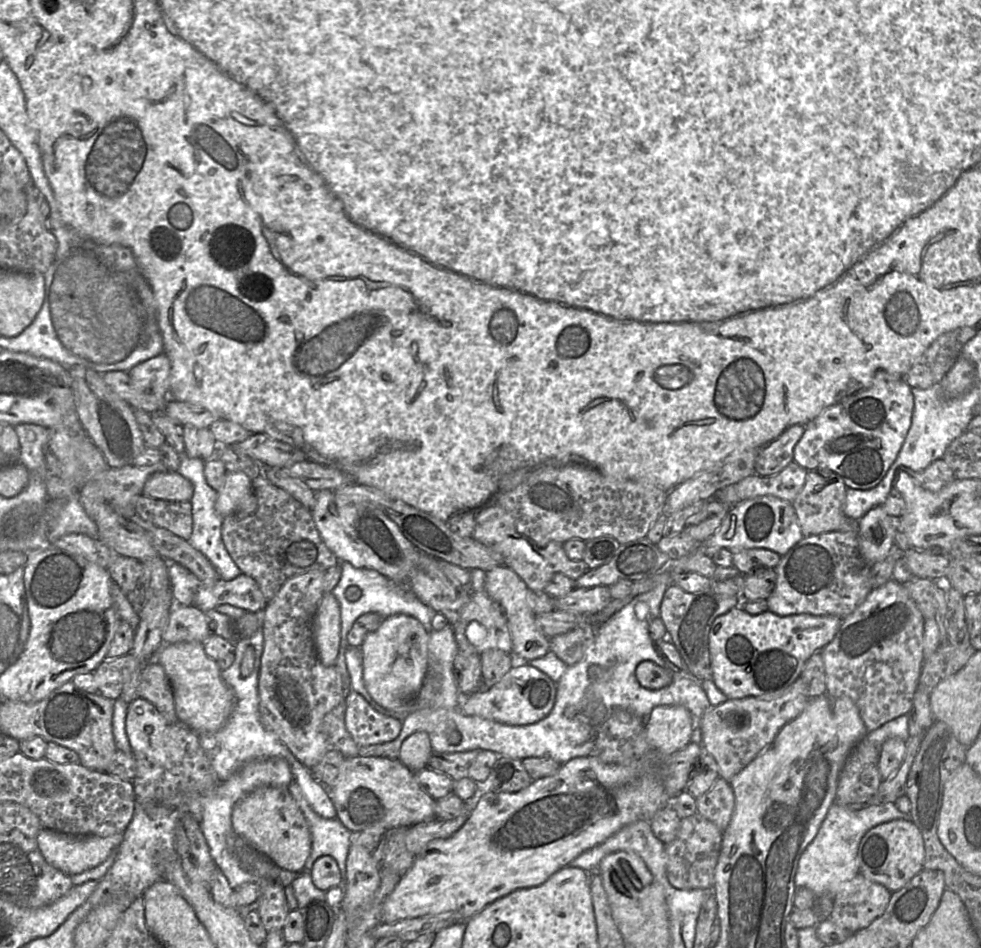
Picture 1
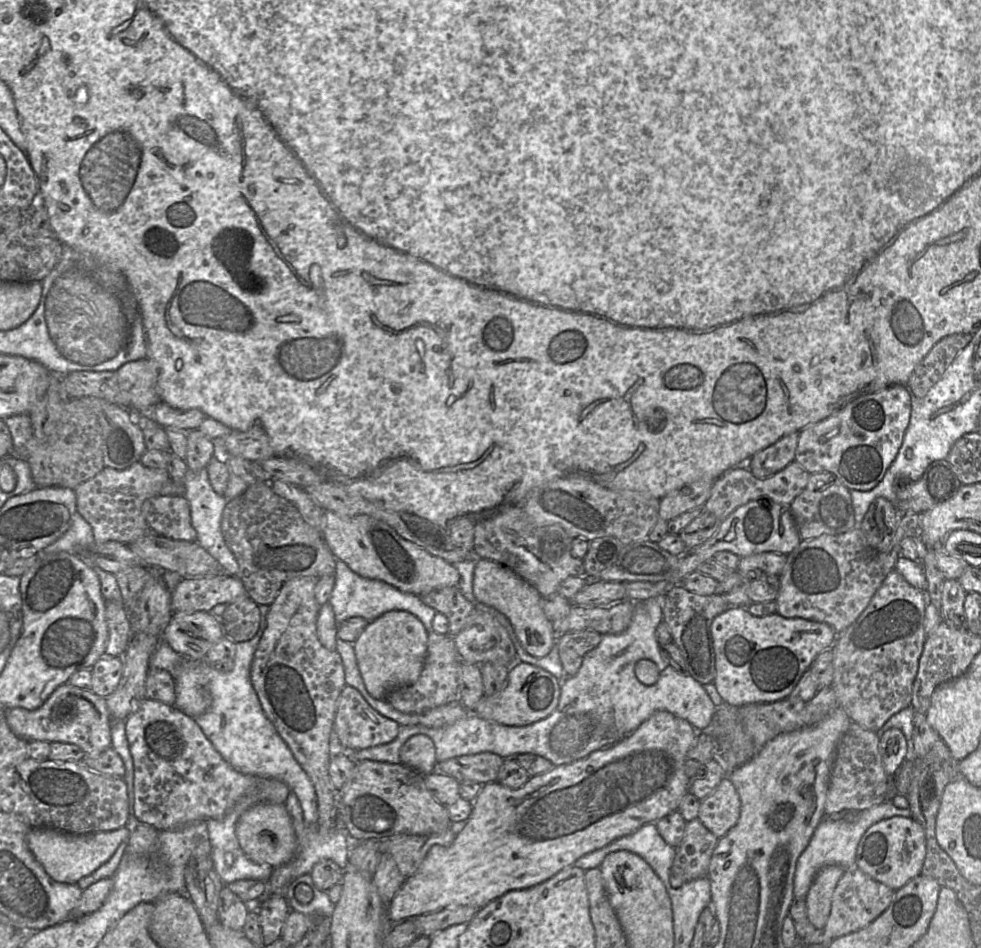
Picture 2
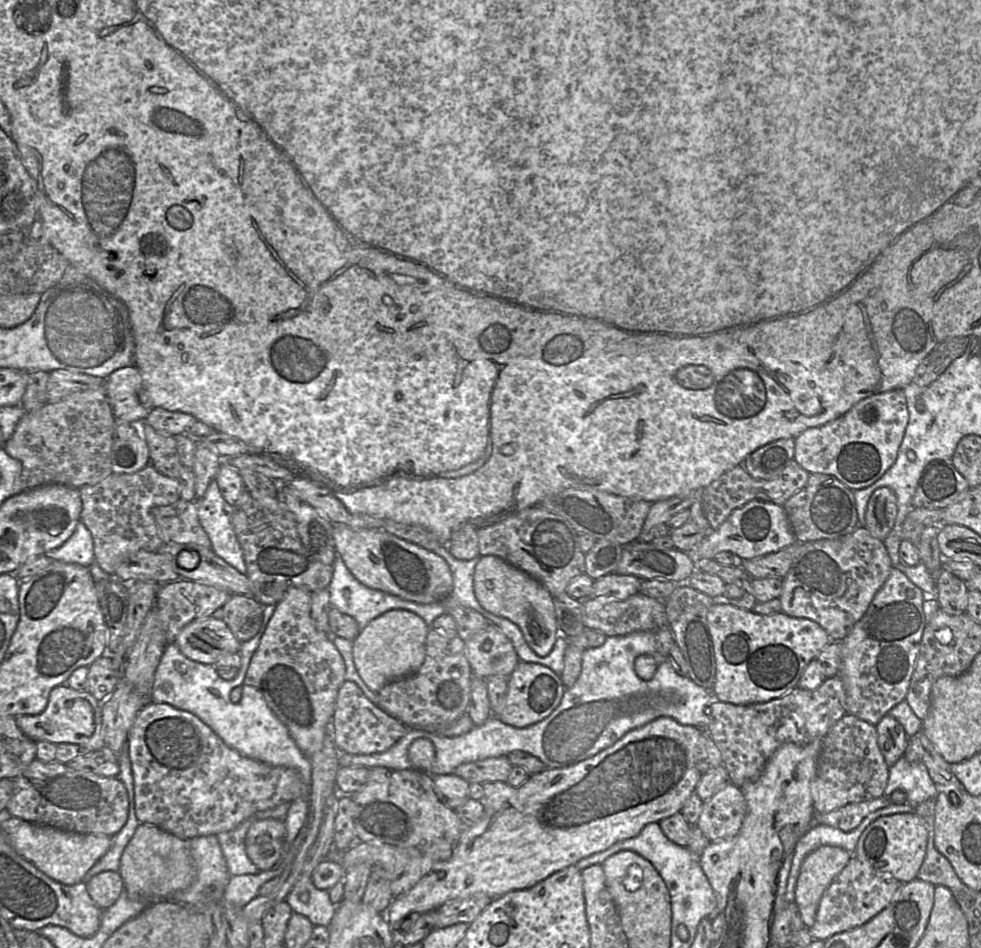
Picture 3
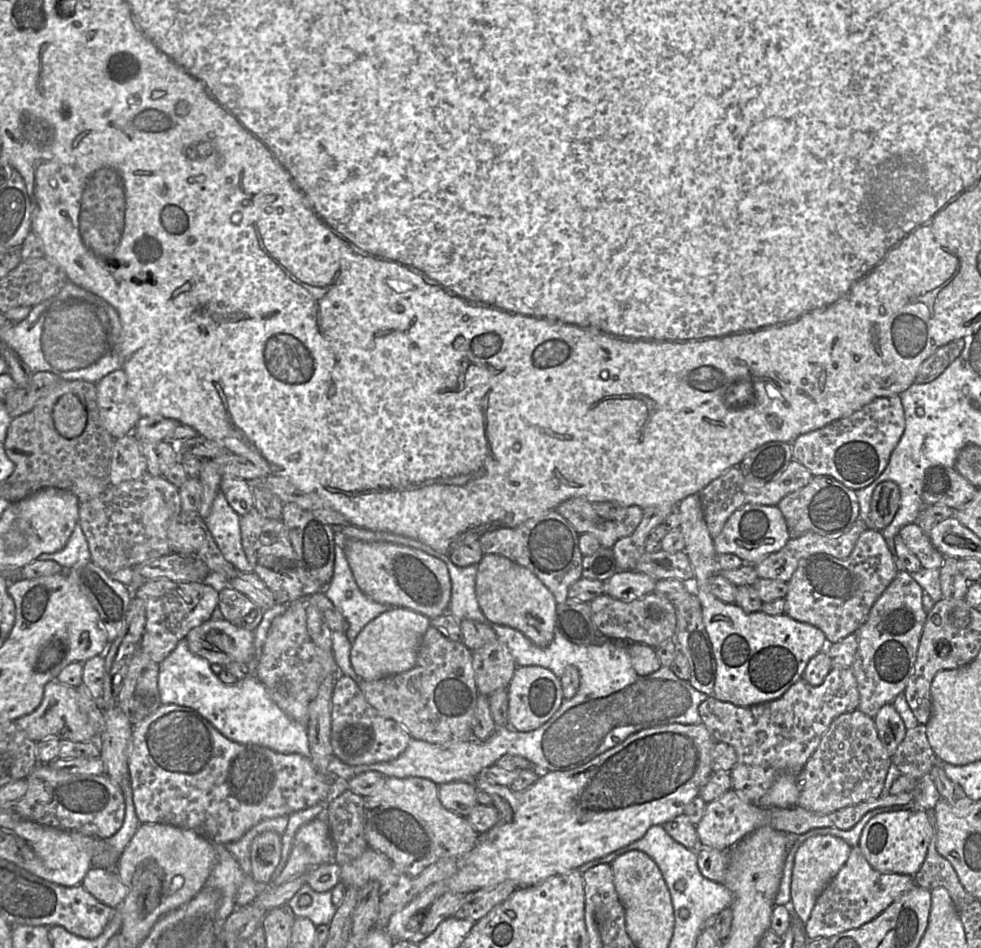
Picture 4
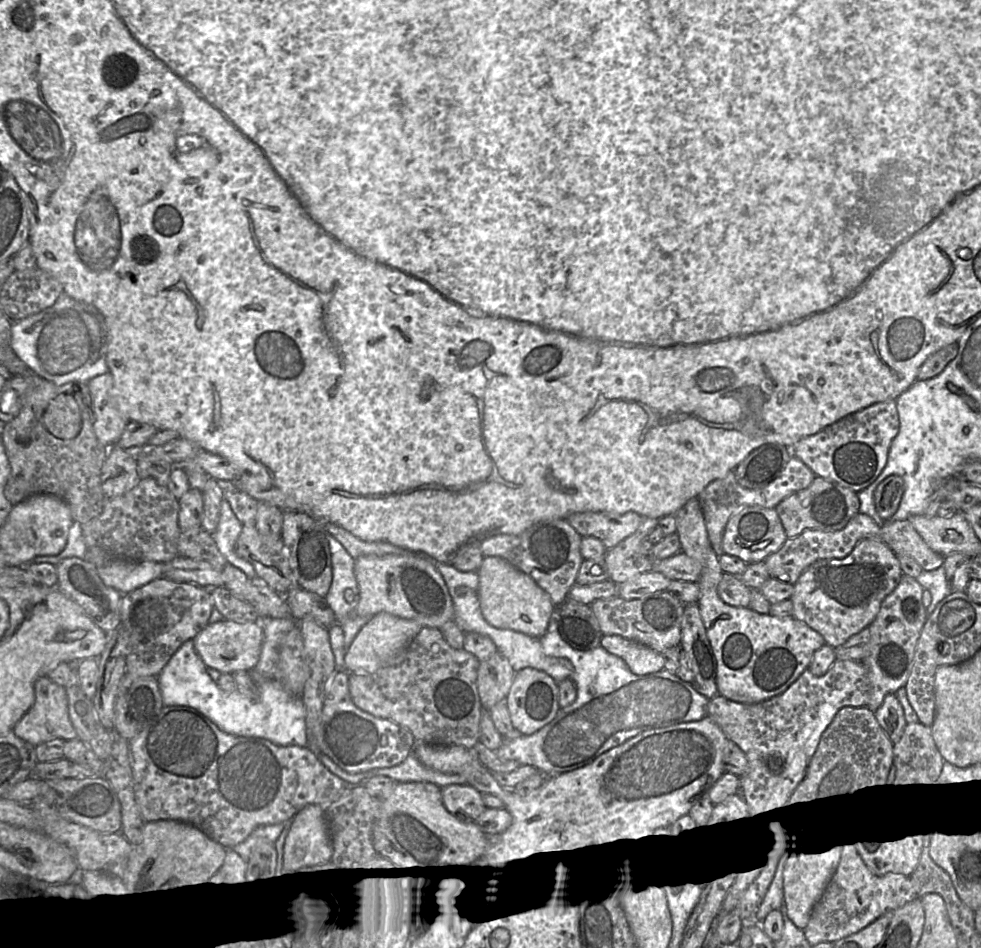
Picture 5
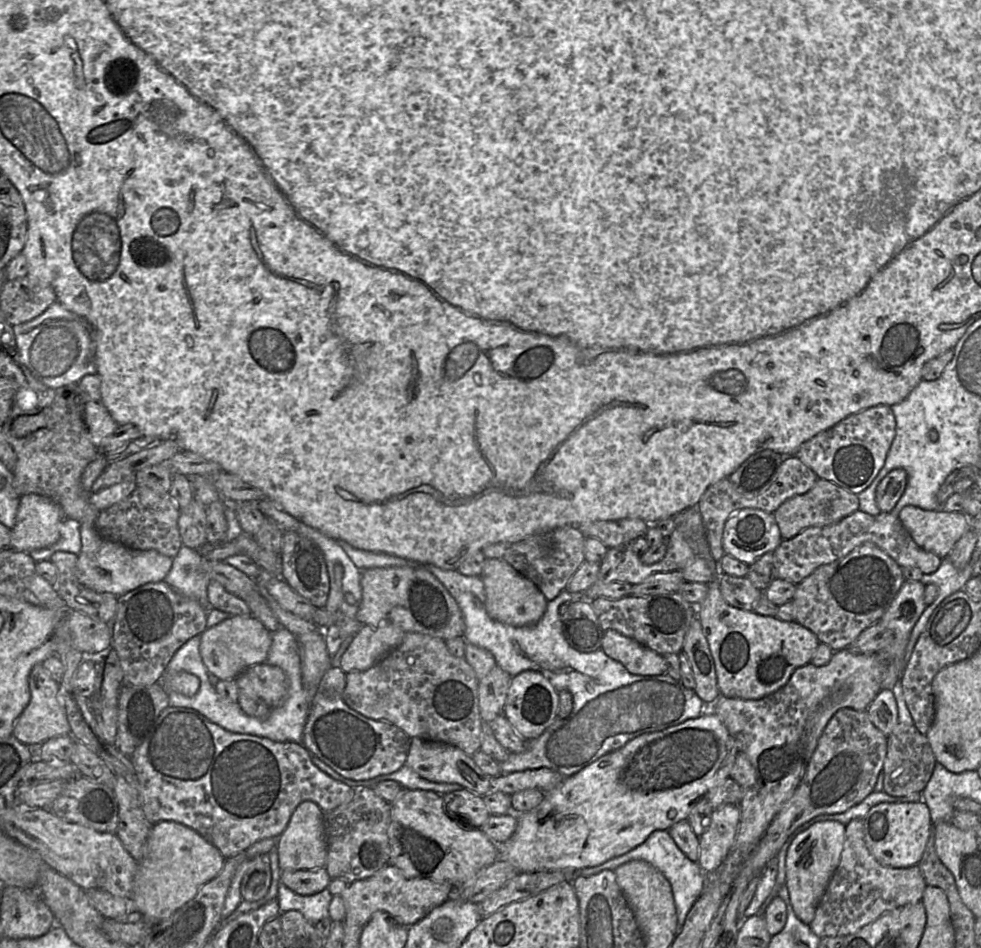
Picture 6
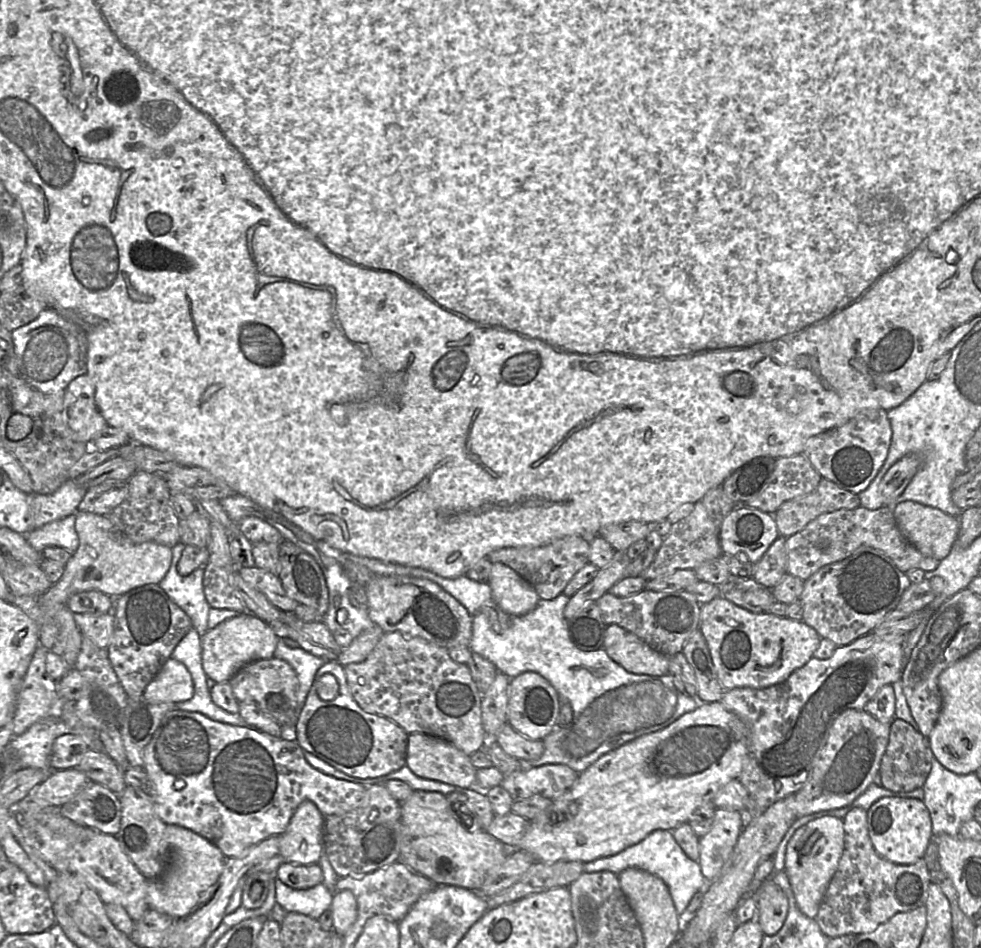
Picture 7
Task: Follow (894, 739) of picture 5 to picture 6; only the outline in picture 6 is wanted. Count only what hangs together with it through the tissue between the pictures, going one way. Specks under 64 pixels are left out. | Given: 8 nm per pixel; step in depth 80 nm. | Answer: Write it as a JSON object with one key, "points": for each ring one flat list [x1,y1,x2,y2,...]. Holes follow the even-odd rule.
{"points":[[882,689,867,708,867,713,872,723,888,737,899,723,893,691]]}

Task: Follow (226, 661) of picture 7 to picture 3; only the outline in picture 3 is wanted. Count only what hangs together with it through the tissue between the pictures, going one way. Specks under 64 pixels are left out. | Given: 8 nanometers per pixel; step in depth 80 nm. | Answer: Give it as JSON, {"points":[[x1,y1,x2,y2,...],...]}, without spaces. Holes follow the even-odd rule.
{"points":[[213,616,188,623,177,635,175,643,187,658,211,665,215,665,217,658,224,653,239,653,241,646,241,642,235,638,223,619,216,619]]}

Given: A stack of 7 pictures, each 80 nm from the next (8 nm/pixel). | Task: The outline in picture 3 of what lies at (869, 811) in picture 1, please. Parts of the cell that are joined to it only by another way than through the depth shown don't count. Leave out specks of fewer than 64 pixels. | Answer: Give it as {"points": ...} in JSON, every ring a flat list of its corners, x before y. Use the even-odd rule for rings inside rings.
{"points":[[907,802,902,805,891,804,868,814,853,830,844,832,838,828,824,825,813,825,797,842,785,892,786,904,795,902,795,886,804,858,817,848,829,845,836,846,855,854,860,835,873,821,882,816,913,812,914,808]]}

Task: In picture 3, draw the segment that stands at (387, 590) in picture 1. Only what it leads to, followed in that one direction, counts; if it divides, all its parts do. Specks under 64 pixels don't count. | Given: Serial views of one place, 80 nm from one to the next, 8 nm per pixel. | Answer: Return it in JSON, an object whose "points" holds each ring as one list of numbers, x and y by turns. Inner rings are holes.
{"points":[[337,555,335,558,333,564,333,576,328,586,328,590,330,594,330,605,337,608,340,612,353,617,358,624,359,632,361,632,370,621,393,609,412,611,425,621,429,629,432,622,438,616,445,613,443,606,439,602,432,604,419,604,389,593,368,588,361,584,351,574,340,555]]}

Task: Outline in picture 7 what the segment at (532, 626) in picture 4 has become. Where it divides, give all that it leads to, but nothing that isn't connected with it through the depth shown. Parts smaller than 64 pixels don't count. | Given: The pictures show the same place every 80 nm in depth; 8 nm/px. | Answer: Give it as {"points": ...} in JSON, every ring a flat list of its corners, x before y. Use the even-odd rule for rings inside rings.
{"points":[[500,562,492,564,487,583,495,604,510,615,526,615,536,608,540,600,533,586,515,570]]}

